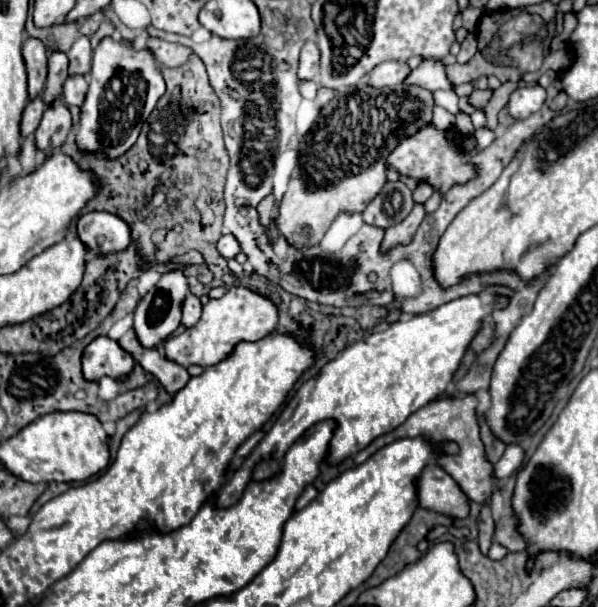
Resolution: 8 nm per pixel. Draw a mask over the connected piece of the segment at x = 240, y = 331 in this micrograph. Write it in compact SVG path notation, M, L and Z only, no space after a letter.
M232 286L222 298L208 300L208 304L204 304L202 308L202 316L198 324L194 324L192 328L186 328L176 338L170 338L164 344L164 354L170 360L176 360L184 368L192 364L208 368L224 360L224 356L228 356L228 352L232 352L232 348L240 340L260 340L268 332L272 332L276 324L278 324L278 306L270 298L250 288Z

